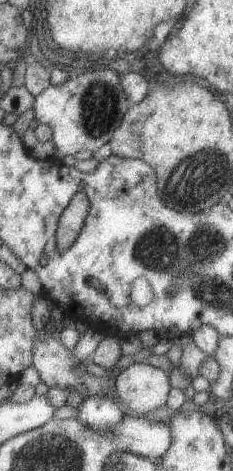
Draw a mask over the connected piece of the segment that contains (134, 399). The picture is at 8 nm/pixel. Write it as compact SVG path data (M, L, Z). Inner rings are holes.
M132 363L116 378L116 394L121 402L138 414L148 414L166 406L172 390L171 375L145 363Z

